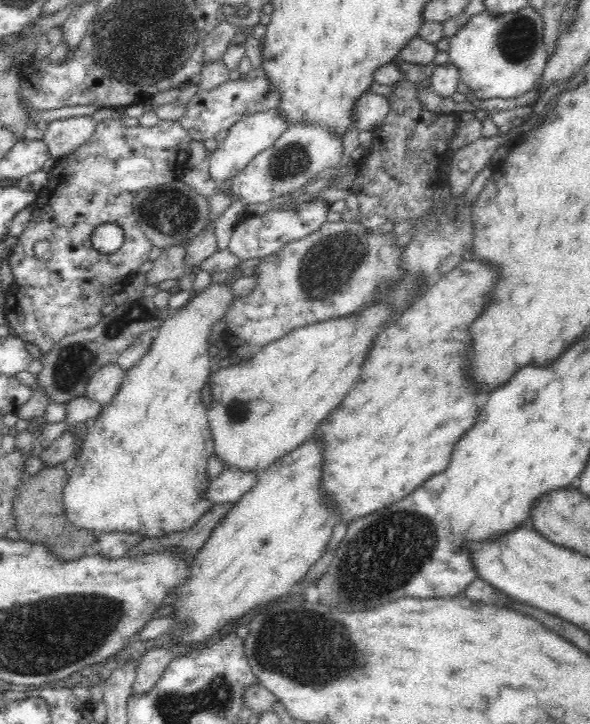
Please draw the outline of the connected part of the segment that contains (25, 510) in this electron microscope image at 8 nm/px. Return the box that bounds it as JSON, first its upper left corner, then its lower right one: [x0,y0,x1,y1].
[13,463,97,561]

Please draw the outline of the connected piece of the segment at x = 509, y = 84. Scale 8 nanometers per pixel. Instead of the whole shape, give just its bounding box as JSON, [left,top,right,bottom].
[447,5,547,100]

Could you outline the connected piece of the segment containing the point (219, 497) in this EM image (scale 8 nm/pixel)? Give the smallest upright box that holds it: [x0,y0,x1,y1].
[203,468,257,504]

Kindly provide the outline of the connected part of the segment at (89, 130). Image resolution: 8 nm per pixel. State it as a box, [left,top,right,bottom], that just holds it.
[43,115,96,159]

